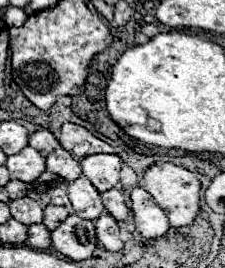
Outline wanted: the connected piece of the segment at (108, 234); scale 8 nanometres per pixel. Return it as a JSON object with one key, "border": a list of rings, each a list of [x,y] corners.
{"border":[[[104,211],[96,219],[96,233],[98,233],[98,245],[100,247],[104,247],[108,251],[120,251],[124,247],[124,243],[120,239],[120,227],[108,211]]]}

